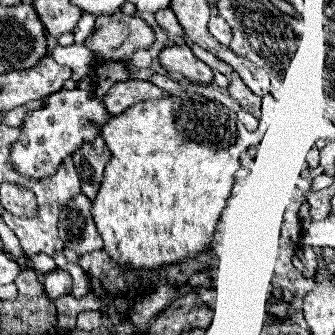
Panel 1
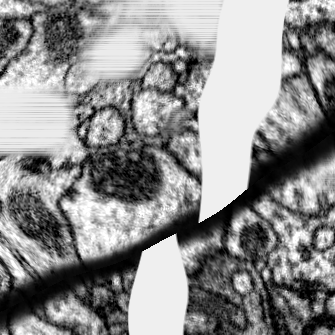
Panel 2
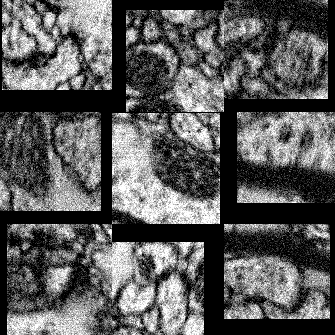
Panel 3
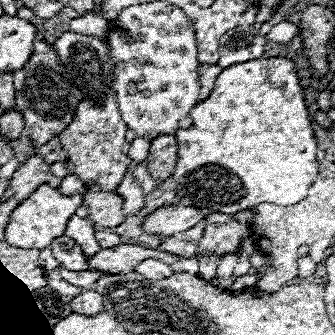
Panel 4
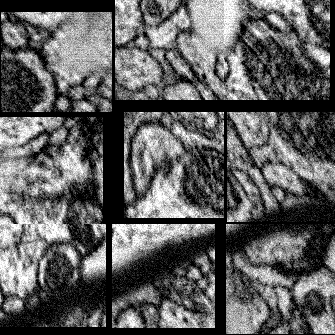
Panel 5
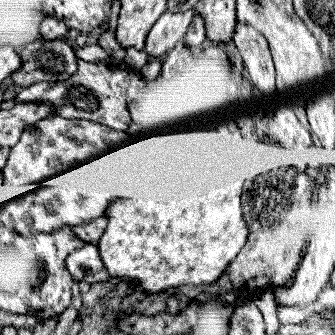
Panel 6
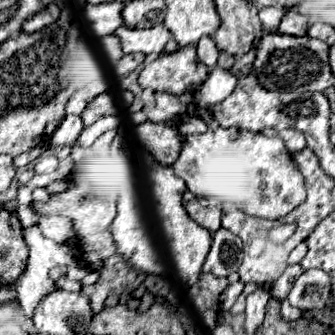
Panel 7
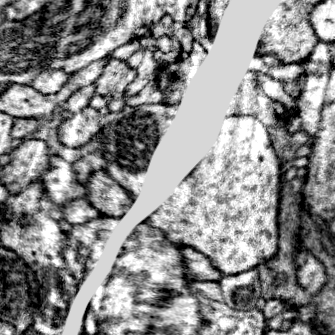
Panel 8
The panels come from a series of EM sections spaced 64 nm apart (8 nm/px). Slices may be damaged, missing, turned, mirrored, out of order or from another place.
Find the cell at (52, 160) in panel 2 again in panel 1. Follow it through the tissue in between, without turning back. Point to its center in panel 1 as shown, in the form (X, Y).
(241, 93)

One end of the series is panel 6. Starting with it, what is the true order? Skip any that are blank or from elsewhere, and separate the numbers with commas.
6, 2, 3, 4, 8, 7, 1, 5

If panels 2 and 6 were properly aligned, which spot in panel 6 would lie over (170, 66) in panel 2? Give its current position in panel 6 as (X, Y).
(160, 66)

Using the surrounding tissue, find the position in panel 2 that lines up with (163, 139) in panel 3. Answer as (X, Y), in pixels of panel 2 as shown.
(135, 146)

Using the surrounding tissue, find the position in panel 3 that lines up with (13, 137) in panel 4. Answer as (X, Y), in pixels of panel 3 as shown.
(161, 25)

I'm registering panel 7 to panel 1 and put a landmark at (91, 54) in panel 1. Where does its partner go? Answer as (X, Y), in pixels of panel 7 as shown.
(197, 92)

